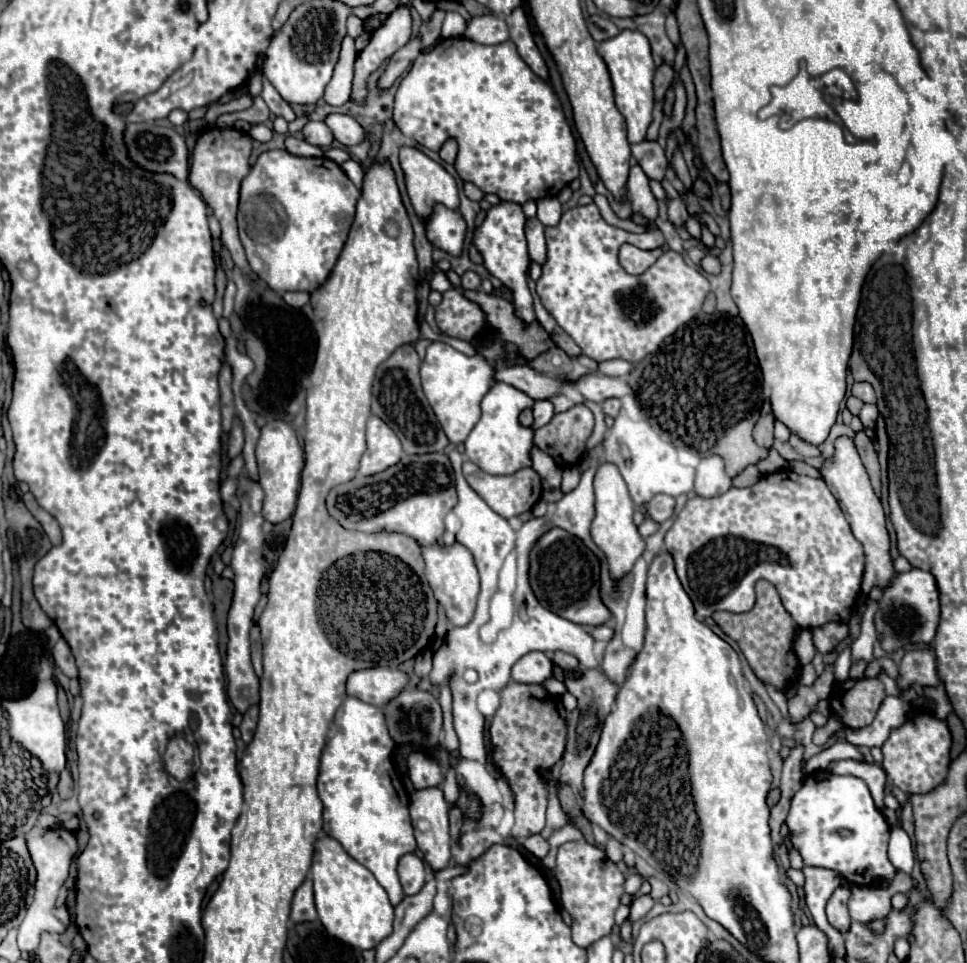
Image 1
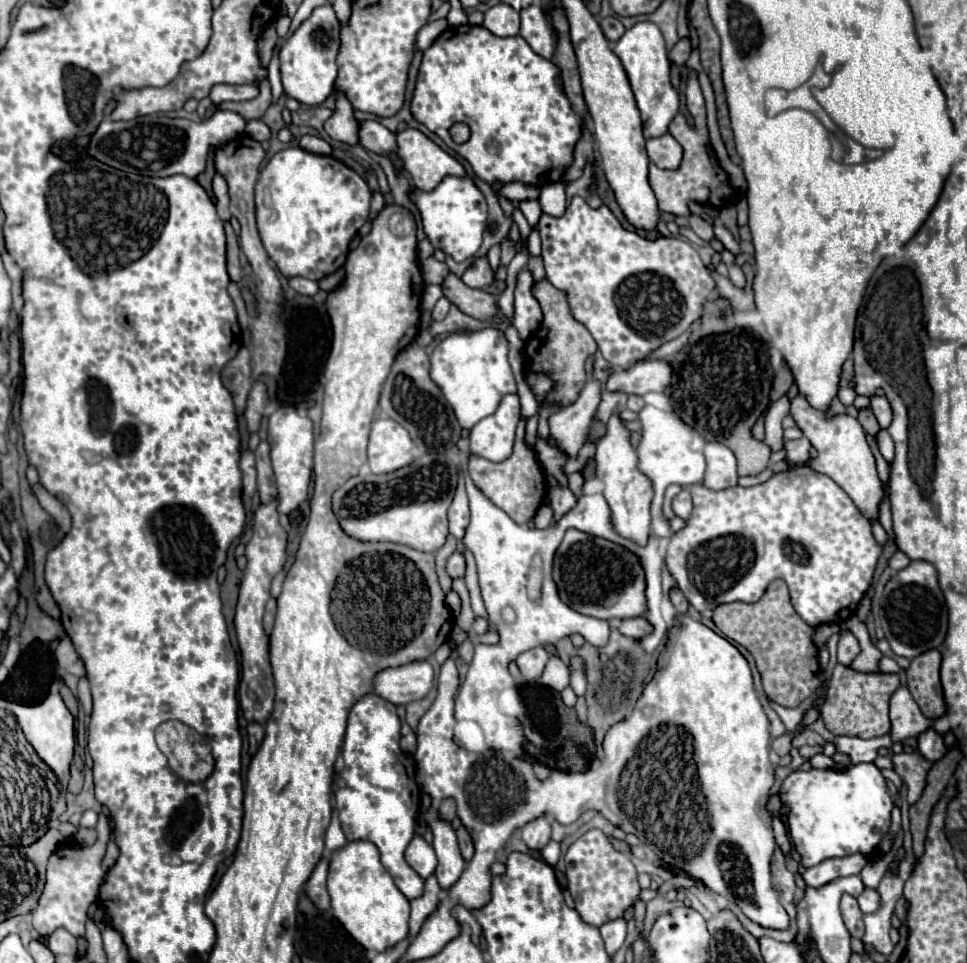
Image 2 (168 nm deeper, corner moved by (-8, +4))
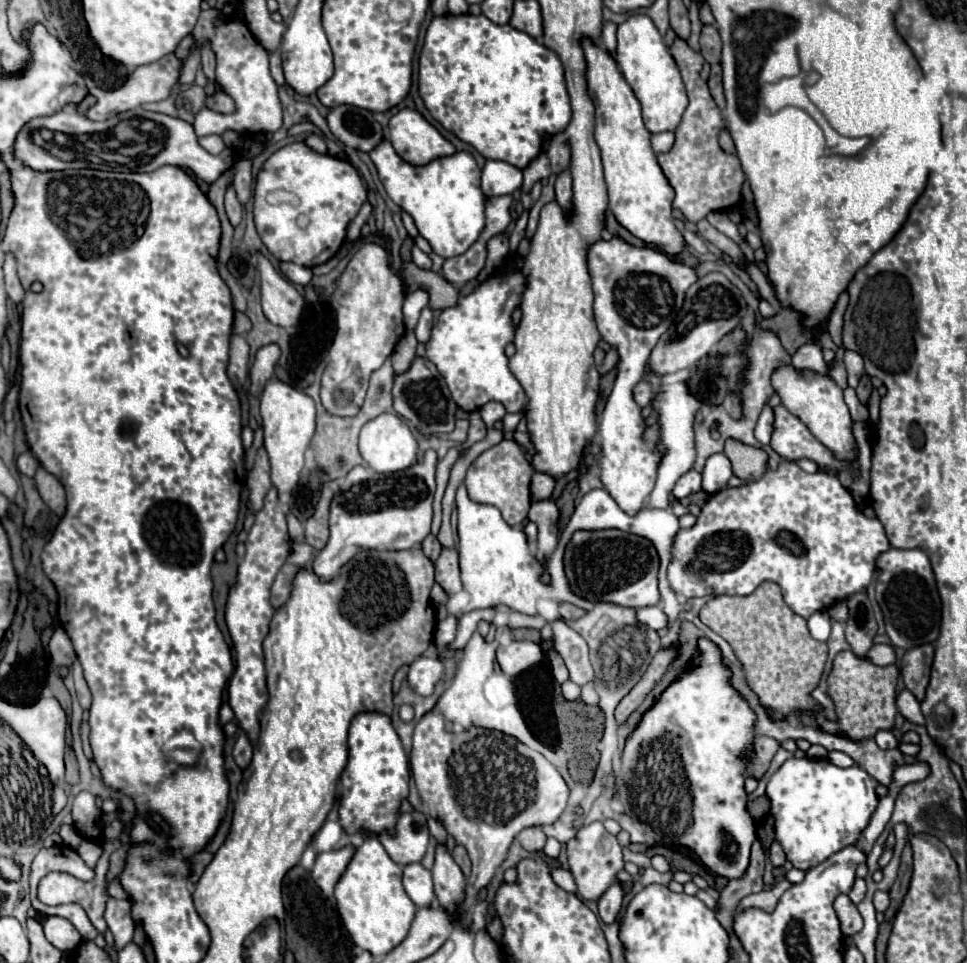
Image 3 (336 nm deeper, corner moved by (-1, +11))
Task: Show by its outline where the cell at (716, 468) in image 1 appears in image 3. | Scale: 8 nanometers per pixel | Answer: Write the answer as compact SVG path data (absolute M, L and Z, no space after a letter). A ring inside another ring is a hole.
M713 454L703 470L703 490L705 492L717 492L721 488L727 486L729 478L731 478L731 462L727 460L725 454Z

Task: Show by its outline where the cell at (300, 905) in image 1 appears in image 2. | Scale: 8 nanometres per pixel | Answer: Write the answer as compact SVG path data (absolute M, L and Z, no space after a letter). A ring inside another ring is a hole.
M324 857L316 865L312 877L306 883L306 895L322 911L328 911L330 909L330 897L328 897L328 891L326 891L326 873L328 873L328 859Z

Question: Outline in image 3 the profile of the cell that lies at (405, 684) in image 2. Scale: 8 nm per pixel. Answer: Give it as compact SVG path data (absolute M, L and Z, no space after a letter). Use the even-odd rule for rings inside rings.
M417 658L411 666L409 666L409 674L407 680L411 684L411 688L421 694L421 696L431 696L435 690L435 684L441 680L445 672L445 666L439 658Z

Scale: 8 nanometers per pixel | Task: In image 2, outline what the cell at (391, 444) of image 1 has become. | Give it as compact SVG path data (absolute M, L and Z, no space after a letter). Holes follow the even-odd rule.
M380 417L372 423L368 443L368 465L372 473L382 475L412 463L412 449L414 443L400 423L388 417Z

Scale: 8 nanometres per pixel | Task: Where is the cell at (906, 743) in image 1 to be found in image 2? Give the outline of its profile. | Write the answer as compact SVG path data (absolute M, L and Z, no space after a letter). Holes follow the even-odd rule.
M928 727L924 733L918 735L918 753L930 763L936 763L938 759L944 757L946 745L942 735L934 727Z

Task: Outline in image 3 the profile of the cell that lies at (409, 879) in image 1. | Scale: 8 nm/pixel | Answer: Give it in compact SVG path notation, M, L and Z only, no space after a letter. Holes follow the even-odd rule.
M419 810L405 812L397 818L395 832L379 832L379 842L385 846L387 854L393 862L407 866L413 862L421 862L425 856L425 850L429 846L429 828L427 828L427 816Z

